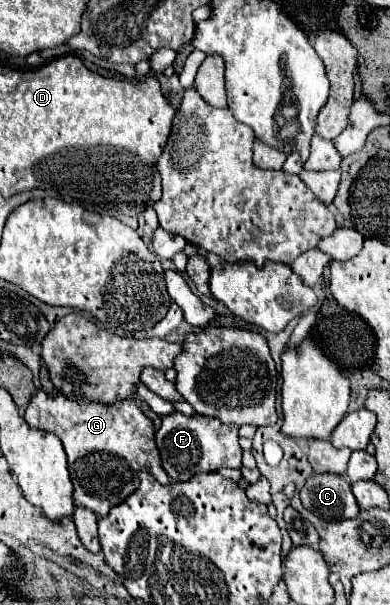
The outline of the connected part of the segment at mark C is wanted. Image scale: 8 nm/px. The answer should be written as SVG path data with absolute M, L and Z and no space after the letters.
M334 473L310 475L300 489L300 499L310 513L324 521L352 519L360 511L346 477Z

